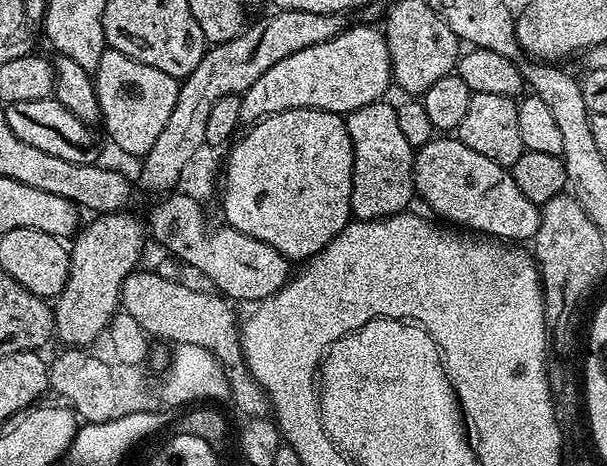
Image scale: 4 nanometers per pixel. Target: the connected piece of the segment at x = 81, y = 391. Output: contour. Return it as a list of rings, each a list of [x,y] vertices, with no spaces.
[[[68,348],[48,364],[49,385],[53,393],[61,395],[85,423],[105,422],[131,415],[135,409],[133,387],[127,383],[122,388],[115,379],[110,365],[91,352],[80,348]]]

